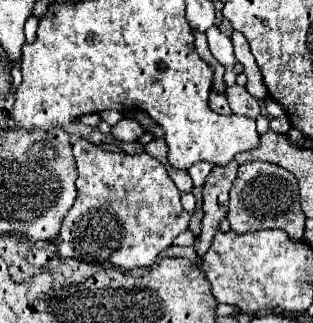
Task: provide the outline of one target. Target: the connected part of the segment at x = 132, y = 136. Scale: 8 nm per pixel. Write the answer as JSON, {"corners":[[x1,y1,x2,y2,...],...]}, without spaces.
{"corners":[[123,118,121,122,117,122,117,124,111,128,111,134,113,134,115,138,123,140,123,142,135,142,135,140,139,140,139,138,145,134,145,128,143,128,139,122,131,120,131,118]]}

